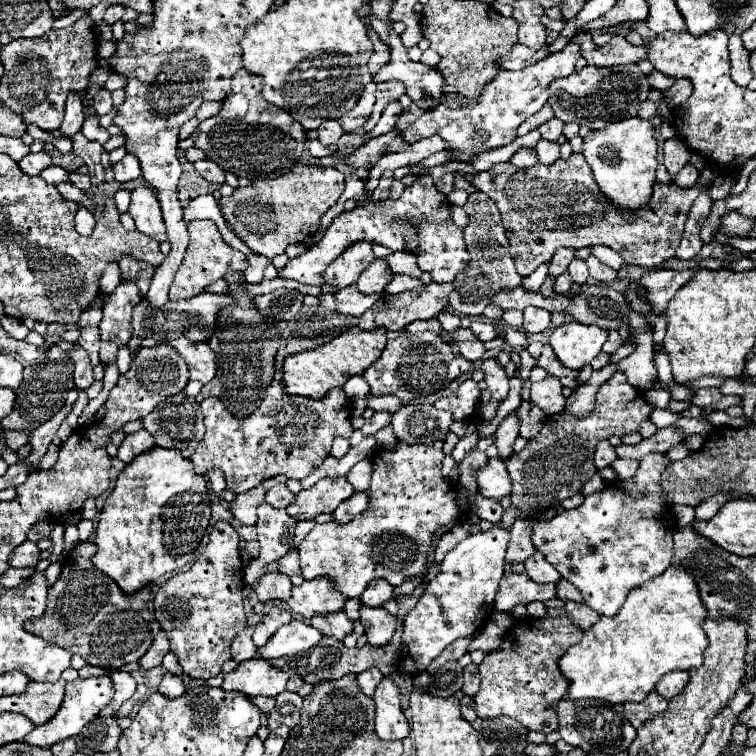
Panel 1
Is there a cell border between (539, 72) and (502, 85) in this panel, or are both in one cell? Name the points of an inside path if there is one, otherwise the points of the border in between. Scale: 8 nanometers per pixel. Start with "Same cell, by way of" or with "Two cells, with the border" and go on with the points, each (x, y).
Same cell, by way of (529, 74), (506, 86)

